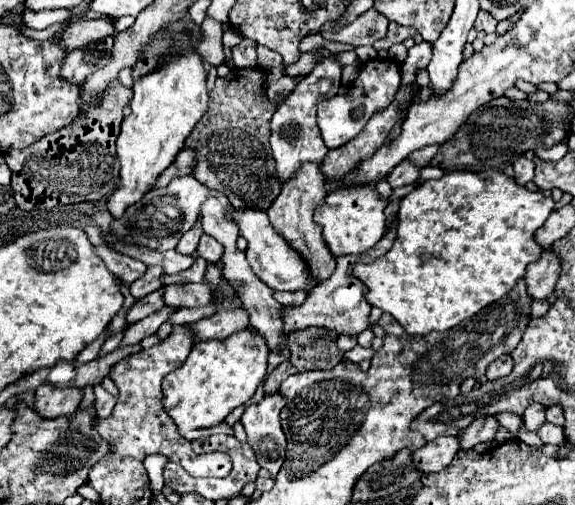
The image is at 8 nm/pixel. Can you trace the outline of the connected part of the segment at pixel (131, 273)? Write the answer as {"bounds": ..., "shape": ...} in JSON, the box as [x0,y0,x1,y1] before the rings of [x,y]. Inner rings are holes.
{"bounds":[95,245,145,283],"shape":[[[97,245],[95,247],[95,253],[97,253],[97,257],[105,263],[105,267],[117,277],[117,279],[121,279],[123,283],[131,283],[131,281],[135,281],[137,277],[141,277],[141,273],[145,273],[145,265],[141,263],[141,261],[137,261],[137,259],[129,259],[129,257],[125,257],[125,255],[121,255],[121,253],[113,253],[107,245]]]}

